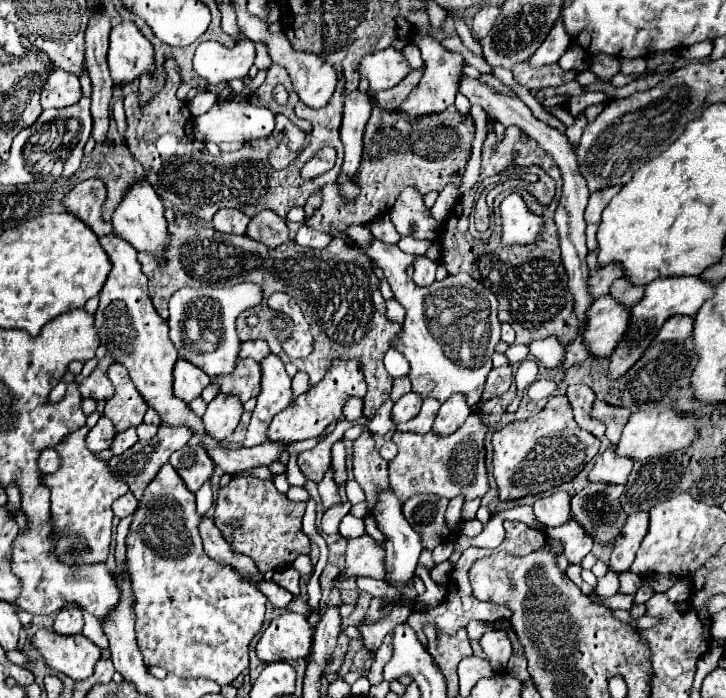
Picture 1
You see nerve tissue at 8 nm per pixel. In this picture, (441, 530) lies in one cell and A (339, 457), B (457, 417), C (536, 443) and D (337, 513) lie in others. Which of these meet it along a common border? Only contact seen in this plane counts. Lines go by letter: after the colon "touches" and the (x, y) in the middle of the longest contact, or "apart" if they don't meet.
A: apart
B: apart
C: apart
D: apart

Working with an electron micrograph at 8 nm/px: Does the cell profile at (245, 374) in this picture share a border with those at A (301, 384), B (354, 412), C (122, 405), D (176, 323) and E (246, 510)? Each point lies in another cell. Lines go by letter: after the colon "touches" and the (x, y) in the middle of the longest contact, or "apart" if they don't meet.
A: apart
B: apart
C: apart
D: touches (228, 372)
E: apart

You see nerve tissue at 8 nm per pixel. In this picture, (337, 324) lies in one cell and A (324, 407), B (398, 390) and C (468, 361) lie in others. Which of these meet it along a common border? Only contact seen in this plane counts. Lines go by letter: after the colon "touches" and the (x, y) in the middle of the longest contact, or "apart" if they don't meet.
A: touches (345, 359)
B: touches (391, 388)
C: touches (400, 335)

